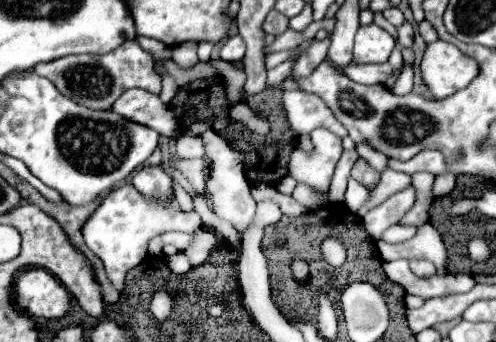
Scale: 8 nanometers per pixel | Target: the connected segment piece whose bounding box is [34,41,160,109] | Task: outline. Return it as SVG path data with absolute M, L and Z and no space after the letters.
M136 41L122 43L108 55L68 55L52 63L40 63L34 67L34 71L46 79L52 79L62 95L88 109L110 109L112 103L132 87L152 91L154 95L160 93L160 77L154 73L152 55L144 51Z

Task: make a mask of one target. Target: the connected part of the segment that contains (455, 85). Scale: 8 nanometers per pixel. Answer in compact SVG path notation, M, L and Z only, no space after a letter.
M446 41L430 43L422 57L422 77L436 99L446 99L468 87L480 73L476 59L464 55L458 47Z

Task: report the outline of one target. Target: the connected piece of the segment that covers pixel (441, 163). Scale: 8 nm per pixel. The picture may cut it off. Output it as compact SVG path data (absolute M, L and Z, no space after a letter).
M420 151L416 157L412 157L406 163L390 159L388 167L394 169L394 171L408 173L408 175L414 175L418 171L428 171L432 175L442 175L447 171L444 155L440 151Z

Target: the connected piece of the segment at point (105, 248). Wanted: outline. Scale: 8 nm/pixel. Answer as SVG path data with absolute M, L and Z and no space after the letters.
M132 183L112 189L102 199L100 205L126 205L126 207L98 207L80 229L84 235L86 247L102 259L106 275L118 293L124 291L126 273L144 261L144 257L148 253L148 241L152 237L162 235L166 231L194 233L202 225L198 213L182 213L170 201L150 199L150 197L142 195L140 191L136 191Z

